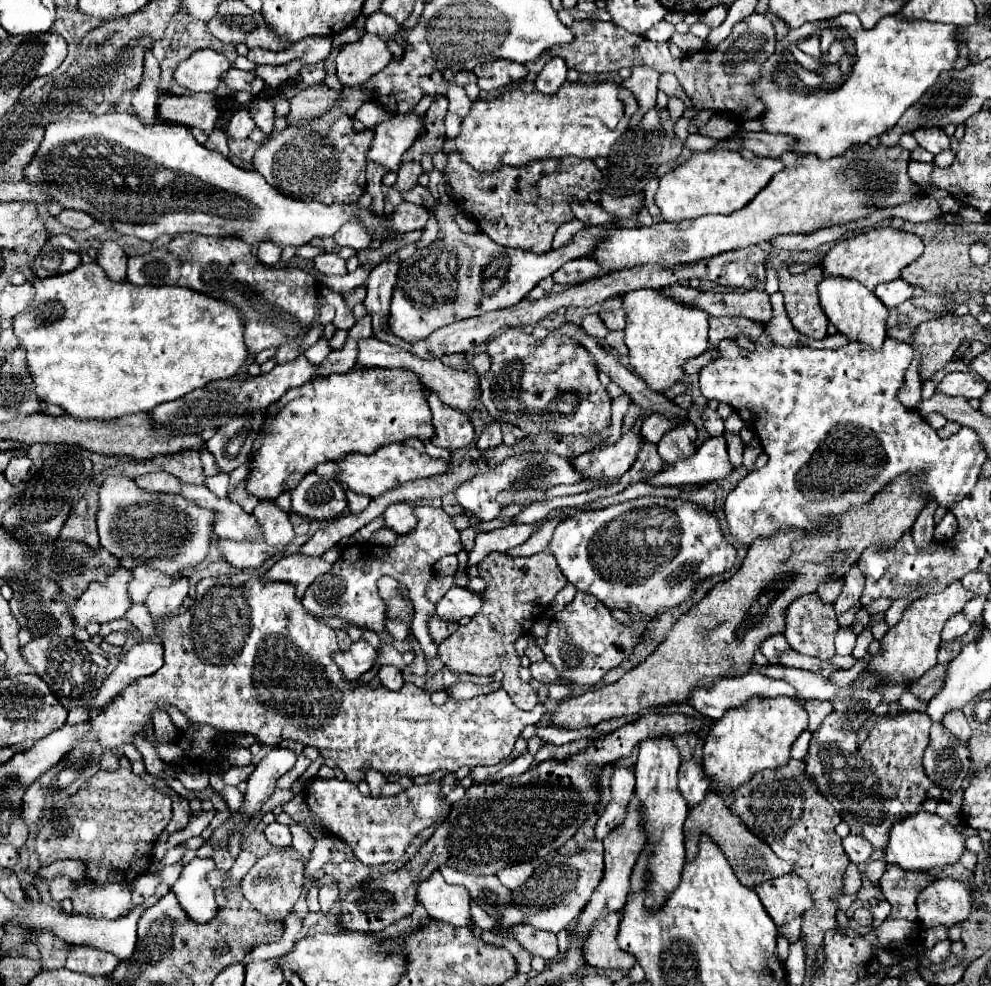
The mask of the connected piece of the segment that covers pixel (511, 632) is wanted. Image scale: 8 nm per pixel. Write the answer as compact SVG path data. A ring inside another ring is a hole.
M492 552L478 564L478 574L486 582L482 608L472 616L470 624L458 626L458 630L438 646L438 656L442 664L456 674L490 676L490 672L502 670L502 688L512 696L514 704L520 710L532 710L538 704L538 692L518 676L520 656L514 642L530 632L534 620L542 612L540 605L547 607L554 600L558 590L566 584L566 578L548 552L530 558L508 558L502 552Z

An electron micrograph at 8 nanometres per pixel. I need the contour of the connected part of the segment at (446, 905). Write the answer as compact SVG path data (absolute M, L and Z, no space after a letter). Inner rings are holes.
M438 870L418 884L418 904L424 906L432 920L448 922L452 926L468 926L470 892L462 886L446 884Z

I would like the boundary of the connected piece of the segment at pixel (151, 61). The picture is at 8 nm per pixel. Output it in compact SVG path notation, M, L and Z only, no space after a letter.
M152 52L144 56L144 76L136 90L132 90L132 114L140 118L142 124L158 122L158 82L160 82L160 64Z

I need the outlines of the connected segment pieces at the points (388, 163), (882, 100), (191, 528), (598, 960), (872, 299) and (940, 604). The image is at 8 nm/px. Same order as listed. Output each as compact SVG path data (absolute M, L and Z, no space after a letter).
M396 114L394 118L382 122L374 130L374 140L366 158L374 164L380 164L392 172L398 170L402 154L412 146L416 136L422 130L422 116L416 114Z
M846 12L830 20L810 22L802 28L790 30L790 44L820 34L824 28L836 26L842 26L856 46L856 62L838 88L798 94L778 86L774 76L784 62L784 48L788 46L788 40L778 44L778 50L762 66L760 80L754 84L758 98L766 104L762 116L764 130L794 136L798 140L796 152L810 152L822 160L840 156L852 144L870 142L870 138L890 130L900 116L914 102L918 102L930 86L936 84L938 74L944 70L954 70L958 60L956 26L926 20L900 20L898 16L886 16L874 28L866 30L856 14Z
M108 476L98 490L96 524L100 546L120 560L124 568L150 566L166 576L198 566L210 550L216 514L198 508L178 494L150 494L124 476Z
M610 912L610 916L606 914L606 918L598 920L592 926L584 946L584 958L590 966L630 970L636 964L634 956L618 946L618 922L620 914Z
M824 276L822 282L818 284L818 292L820 292L820 306L826 312L828 320L838 328L838 332L846 334L850 340L860 340L862 344L870 344L874 348L882 344L882 340L886 338L888 308L874 296L874 292L870 292L856 280L840 276Z
M952 582L942 592L928 594L912 602L904 614L902 620L886 632L886 636L880 640L882 648L880 652L870 660L868 670L874 674L880 674L882 680L890 680L892 688L882 688L882 700L884 702L898 702L902 690L902 680L918 680L926 670L936 666L936 652L940 646L940 632L944 622L958 610L964 608L968 600L974 598L972 590L966 590L962 582Z

